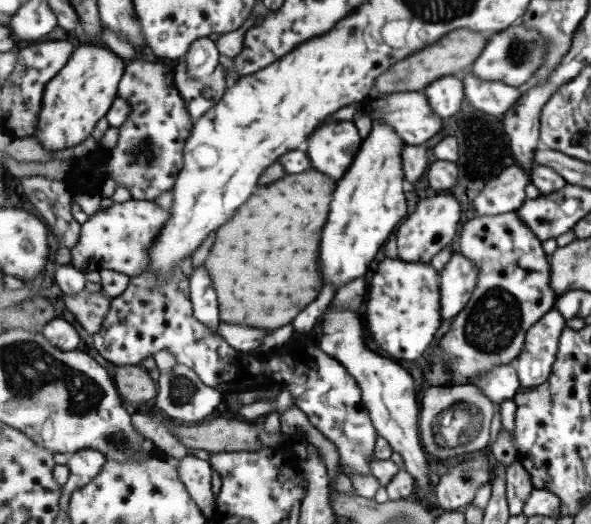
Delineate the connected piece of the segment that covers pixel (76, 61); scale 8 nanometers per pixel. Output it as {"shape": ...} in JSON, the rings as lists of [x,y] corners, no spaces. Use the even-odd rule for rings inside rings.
{"shape":[[[105,45],[77,46],[66,66],[47,84],[34,135],[38,144],[47,151],[58,152],[92,136],[96,124],[107,117],[119,96],[119,84],[128,63]]]}

